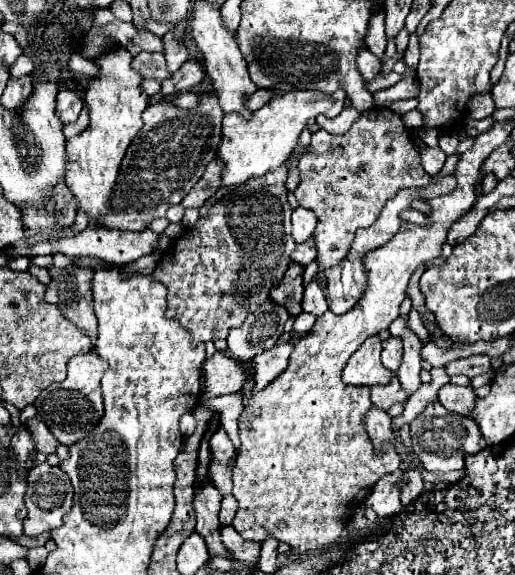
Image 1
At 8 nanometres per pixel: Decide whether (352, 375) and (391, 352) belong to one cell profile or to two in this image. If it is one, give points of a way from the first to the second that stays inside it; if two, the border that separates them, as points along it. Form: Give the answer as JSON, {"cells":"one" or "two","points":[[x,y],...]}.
{"cells":"two","points":[[381,341],[382,365],[386,369],[395,372]]}

